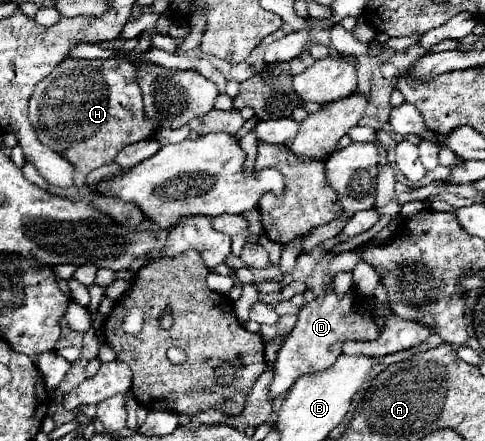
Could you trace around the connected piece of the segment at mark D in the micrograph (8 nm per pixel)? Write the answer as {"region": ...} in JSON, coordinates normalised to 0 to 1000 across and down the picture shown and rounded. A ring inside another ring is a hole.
{"region":[[[674,658],[670,671],[649,676],[641,689],[629,689],[616,707],[612,739],[604,744],[600,762],[588,771],[571,803],[571,821],[563,830],[567,857],[551,884],[555,907],[571,907],[588,898],[592,884],[629,848],[666,844],[687,830],[695,807],[703,803],[703,785],[711,771],[773,771],[781,762],[777,739],[769,739],[761,717],[740,717],[732,703],[732,662],[711,671],[707,680],[687,662]]]}

